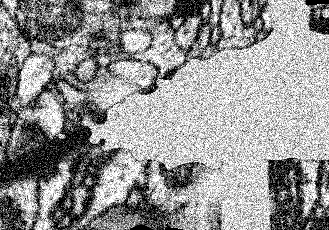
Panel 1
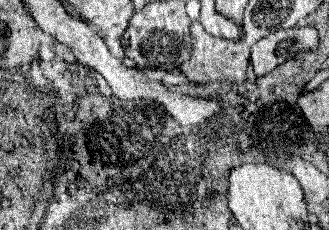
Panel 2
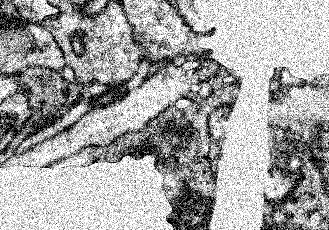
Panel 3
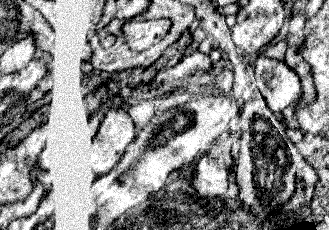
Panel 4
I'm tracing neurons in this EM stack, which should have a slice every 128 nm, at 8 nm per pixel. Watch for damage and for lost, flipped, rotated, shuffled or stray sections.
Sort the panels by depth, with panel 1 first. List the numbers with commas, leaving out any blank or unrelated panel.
1, 4, 3, 2

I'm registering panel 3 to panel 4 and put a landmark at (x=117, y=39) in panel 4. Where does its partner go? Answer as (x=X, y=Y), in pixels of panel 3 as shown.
(x=88, y=55)

